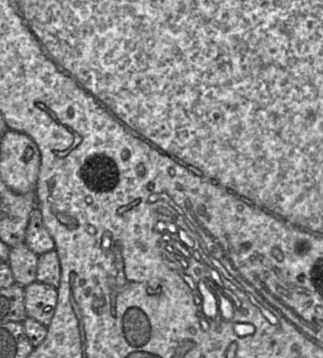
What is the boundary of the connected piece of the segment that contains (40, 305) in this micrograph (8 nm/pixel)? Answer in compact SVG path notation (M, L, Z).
M34 281L24 287L24 306L27 317L46 328L55 313L58 293L51 285Z

